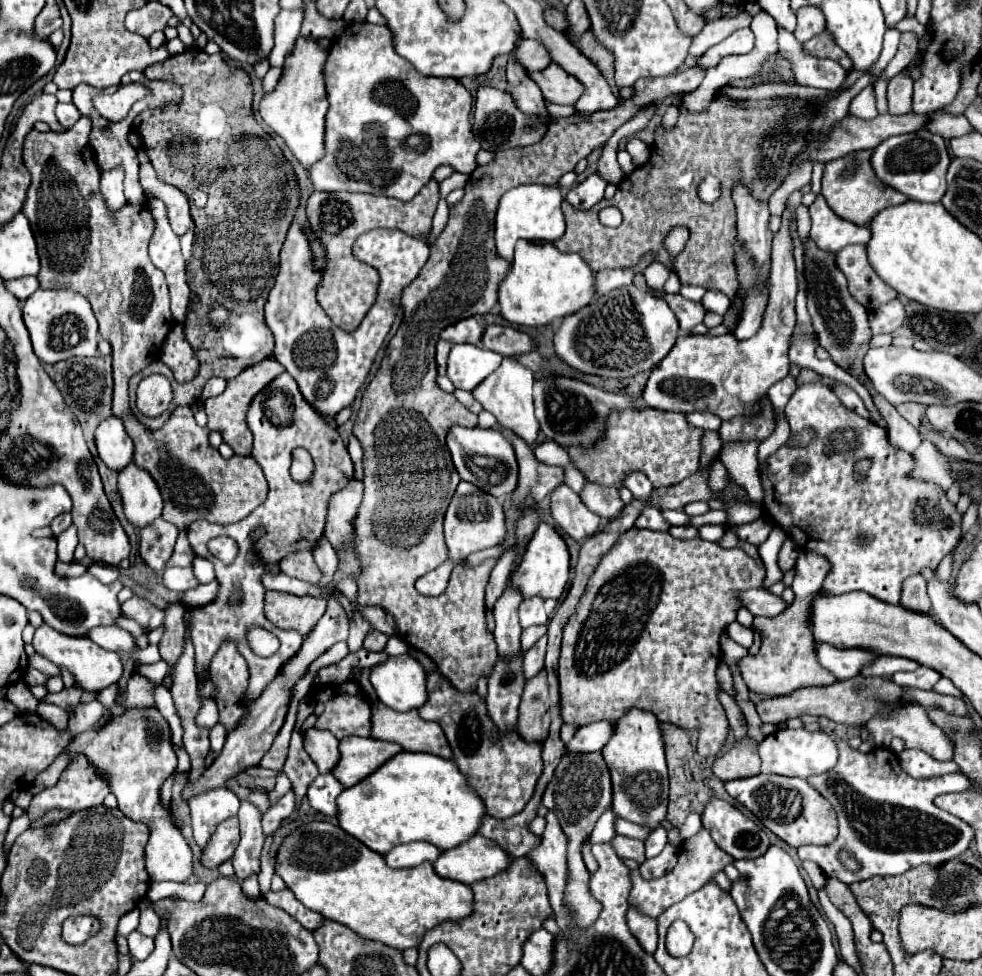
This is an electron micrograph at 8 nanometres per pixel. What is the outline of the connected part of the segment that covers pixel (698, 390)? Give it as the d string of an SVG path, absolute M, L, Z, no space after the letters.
M785 206L781 216L781 228L773 238L771 250L771 298L769 310L765 312L765 326L749 340L737 340L733 334L725 336L707 336L707 334L681 334L673 346L673 350L655 366L651 372L647 386L643 390L643 402L657 410L671 412L711 412L721 420L731 420L735 416L753 416L761 410L761 398L767 396L767 390L783 380L789 372L789 334L795 326L795 296L797 296L797 268L793 258L793 238L791 238L791 220L795 220L795 212Z

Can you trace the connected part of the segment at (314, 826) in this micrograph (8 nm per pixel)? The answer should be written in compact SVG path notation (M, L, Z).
M329 822L303 824L299 830L287 836L275 858L275 868L301 904L319 912L327 920L337 920L339 924L349 926L367 940L383 942L401 952L407 948L417 948L427 930L443 922L459 922L473 914L473 892L467 884L437 876L431 862L423 862L415 868L393 870L385 864L381 854L369 850L343 828Z

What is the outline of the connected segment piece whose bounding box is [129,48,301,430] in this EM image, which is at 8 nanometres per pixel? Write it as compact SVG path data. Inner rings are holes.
M187 48L185 52L177 56L169 56L163 62L157 62L145 70L145 76L149 80L167 80L175 82L183 90L181 102L171 102L163 108L153 108L153 110L143 110L133 126L139 132L143 146L147 150L147 156L157 172L157 178L165 184L175 186L181 190L185 196L191 196L195 188L201 188L207 192L209 200L205 208L197 208L191 202L191 216L195 222L195 242L193 242L193 258L187 264L187 270L193 272L193 276L187 278L191 286L191 300L189 300L189 310L187 318L183 322L185 326L185 338L189 340L191 348L195 350L201 366L199 374L195 376L193 382L189 384L178 383L171 370L160 360L153 361L143 371L135 374L129 382L129 404L137 420L147 426L149 430L159 430L171 416L171 412L177 406L189 406L199 400L203 386L209 378L219 376L225 380L231 380L239 376L245 368L273 356L273 334L265 324L263 318L263 306L267 302L267 296L271 288L275 286L275 276L279 268L279 250L285 242L287 230L293 222L295 210L299 206L301 198L301 188L297 182L297 176L293 172L293 166L289 160L283 156L281 148L277 142L255 122L253 112L251 112L251 78L243 68L231 66L229 62L223 60L223 54L207 54L199 48ZM211 304L223 304L229 310L229 318L225 326L211 330L211 320L209 320L209 310ZM152 373L163 374L169 378L173 390L173 402L169 410L157 418L143 416L137 412L135 404L135 390L139 382Z

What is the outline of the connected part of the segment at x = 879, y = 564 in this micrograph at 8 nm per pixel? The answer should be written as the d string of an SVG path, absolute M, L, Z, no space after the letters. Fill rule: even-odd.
M821 382L799 386L787 402L785 416L793 434L801 432L803 428L815 428L817 440L805 448L781 446L771 458L767 458L765 466L761 468L761 482L765 486L763 508L793 538L799 548L815 550L827 556L833 570L823 582L825 596L863 590L883 602L899 604L903 580L911 574L921 572L923 566L937 568L943 556L957 546L961 514L937 486L913 480L909 476L909 472L913 470L911 454L895 450L881 426L875 426L873 422L845 408L829 386ZM861 458L871 458L873 464L865 480L857 482L853 466ZM795 464L805 464L807 470L803 474L797 474Z

